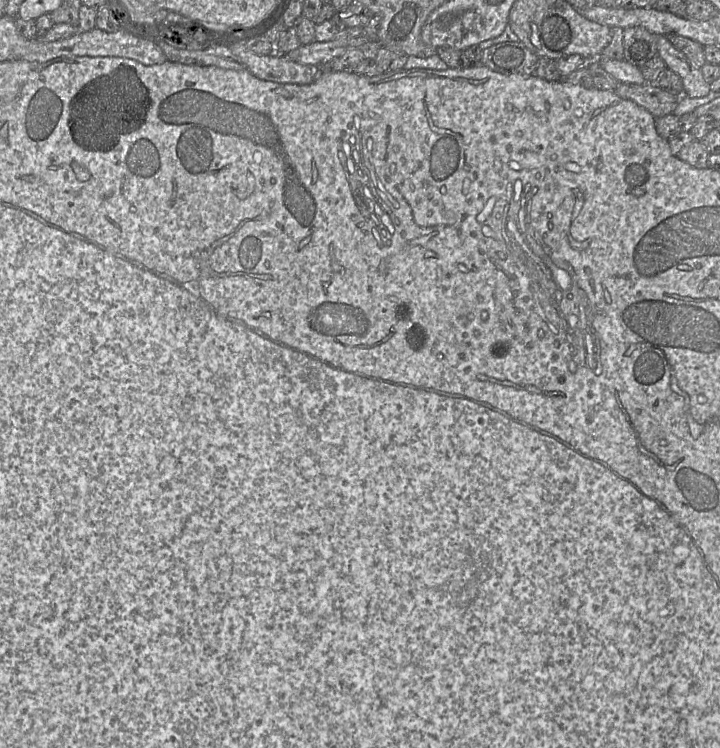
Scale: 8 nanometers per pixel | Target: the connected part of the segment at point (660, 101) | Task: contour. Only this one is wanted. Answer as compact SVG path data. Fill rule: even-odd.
M619 83L613 90L619 97L632 100L646 109L655 118L672 114L678 105L679 97L656 84Z

